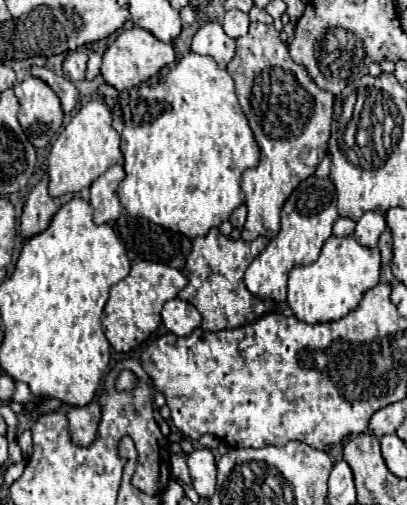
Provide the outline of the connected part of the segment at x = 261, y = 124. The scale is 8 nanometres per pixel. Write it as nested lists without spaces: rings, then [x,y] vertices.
[[[251,22],[249,32],[237,38],[235,58],[227,64],[235,80],[239,104],[249,120],[253,136],[261,150],[257,168],[243,172],[241,188],[245,192],[247,222],[241,238],[251,242],[259,236],[275,238],[281,230],[281,208],[301,180],[309,178],[327,154],[331,134],[333,96],[323,92],[289,56],[275,26]]]

